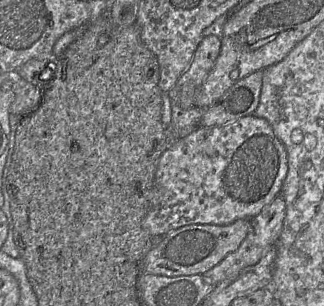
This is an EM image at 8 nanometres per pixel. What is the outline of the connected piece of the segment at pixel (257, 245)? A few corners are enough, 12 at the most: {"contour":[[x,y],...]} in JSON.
{"contour":[[285,200],[250,220],[239,247],[203,273],[216,285],[255,265],[276,244]]}

